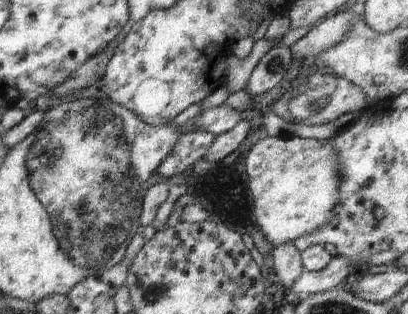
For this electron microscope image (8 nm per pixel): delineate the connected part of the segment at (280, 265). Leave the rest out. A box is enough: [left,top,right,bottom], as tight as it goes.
[272,243,305,289]

